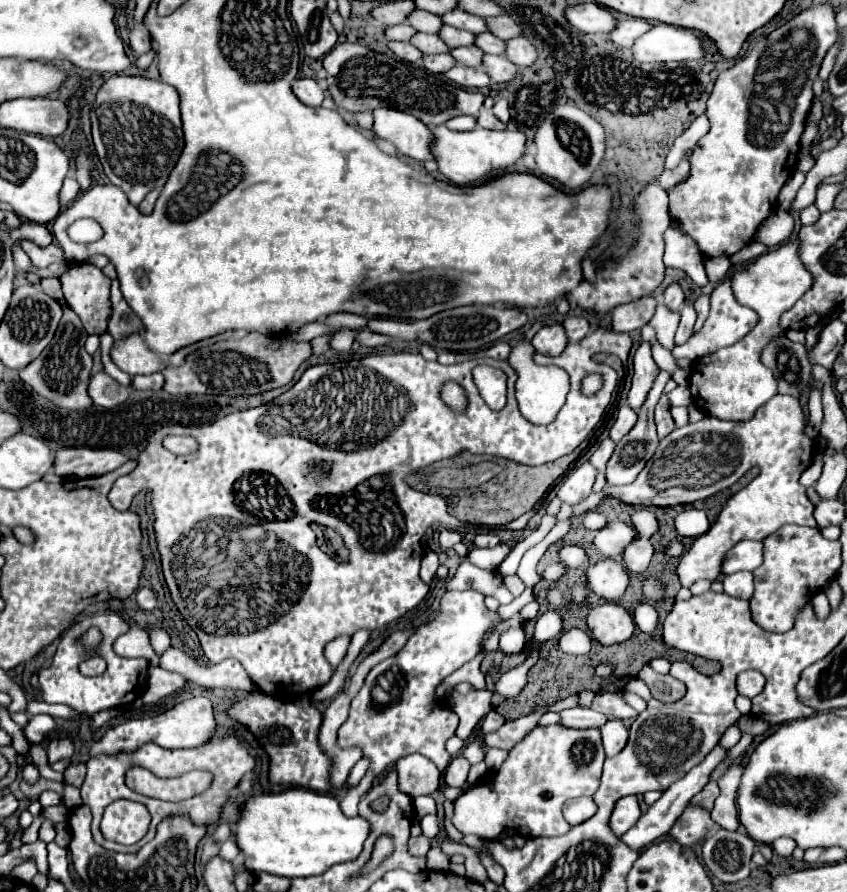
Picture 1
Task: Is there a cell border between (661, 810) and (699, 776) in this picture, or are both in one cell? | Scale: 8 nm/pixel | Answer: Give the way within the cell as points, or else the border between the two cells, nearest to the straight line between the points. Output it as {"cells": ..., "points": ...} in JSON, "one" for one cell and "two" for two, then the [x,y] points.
{"cells":"one","points":[[665,799]]}

